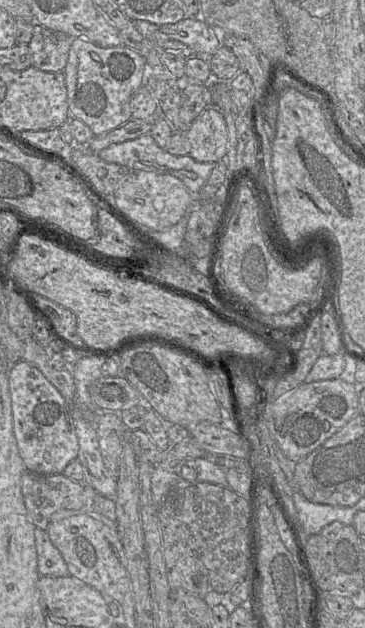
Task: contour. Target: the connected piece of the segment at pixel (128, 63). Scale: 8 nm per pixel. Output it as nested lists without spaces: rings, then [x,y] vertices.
[[[73,39],[63,70],[71,117],[82,120],[95,136],[131,120],[130,99],[145,85],[146,65],[145,58],[127,46],[101,47],[89,40]]]

